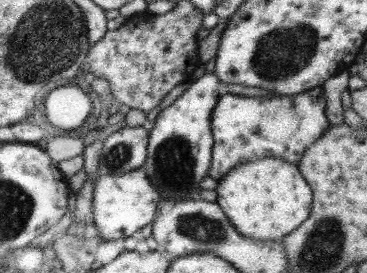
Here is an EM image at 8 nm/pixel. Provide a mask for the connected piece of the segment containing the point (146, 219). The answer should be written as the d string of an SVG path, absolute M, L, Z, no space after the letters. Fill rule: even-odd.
M143 168L127 174L99 177L94 184L93 217L97 226L96 235L103 241L119 240L136 236L143 226L154 222L161 202L159 190L155 190L151 178L147 178Z

